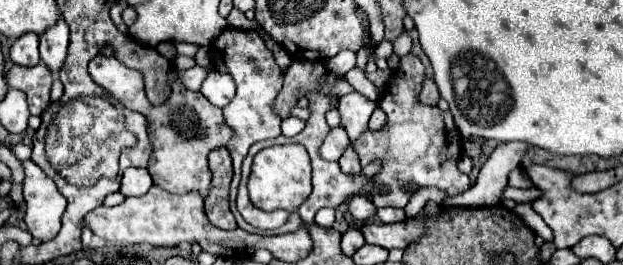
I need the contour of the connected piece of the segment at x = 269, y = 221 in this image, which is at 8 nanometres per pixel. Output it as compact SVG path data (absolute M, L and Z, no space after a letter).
M249 158L243 160L243 172L241 172L241 184L238 187L238 193L236 198L236 207L239 210L239 214L255 228L261 228L261 230L271 230L271 228L279 228L285 220L287 220L287 212L263 212L259 208L255 208L249 200L249 194L247 194L247 176L249 176L249 170L251 170L251 162Z

